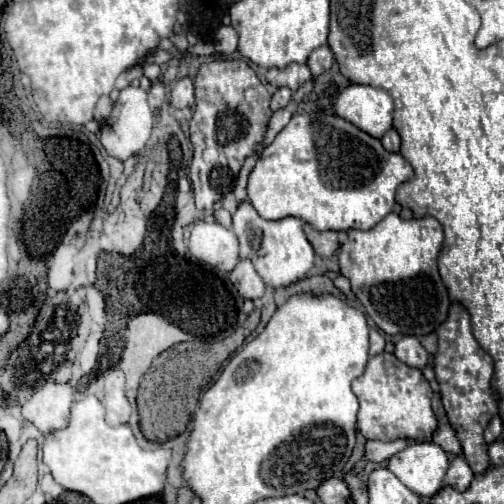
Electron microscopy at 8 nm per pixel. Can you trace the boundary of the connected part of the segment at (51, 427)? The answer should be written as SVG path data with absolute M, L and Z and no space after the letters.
M44 382L34 390L32 398L22 406L22 414L42 434L48 434L68 426L70 404L72 394L64 390L62 384Z

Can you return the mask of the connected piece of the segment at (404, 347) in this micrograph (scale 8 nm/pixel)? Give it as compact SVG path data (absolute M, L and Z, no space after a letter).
M402 336L396 342L396 350L394 354L408 366L414 368L424 368L428 364L428 352L422 348L422 344L418 342L416 336Z

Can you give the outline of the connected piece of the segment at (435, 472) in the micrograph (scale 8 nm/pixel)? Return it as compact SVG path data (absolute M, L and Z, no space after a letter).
M410 442L388 460L388 468L406 488L422 498L430 498L442 488L448 454L434 442Z

